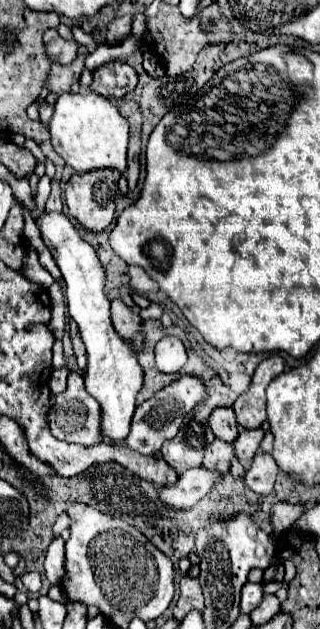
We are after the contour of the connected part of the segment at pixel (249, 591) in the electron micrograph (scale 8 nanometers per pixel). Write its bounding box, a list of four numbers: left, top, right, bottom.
[241,583,263,613]

